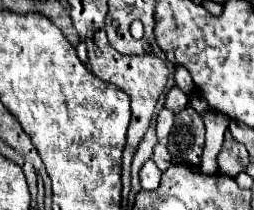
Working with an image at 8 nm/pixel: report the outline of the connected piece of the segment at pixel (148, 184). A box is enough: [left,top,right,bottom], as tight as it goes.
[139,159,161,191]

